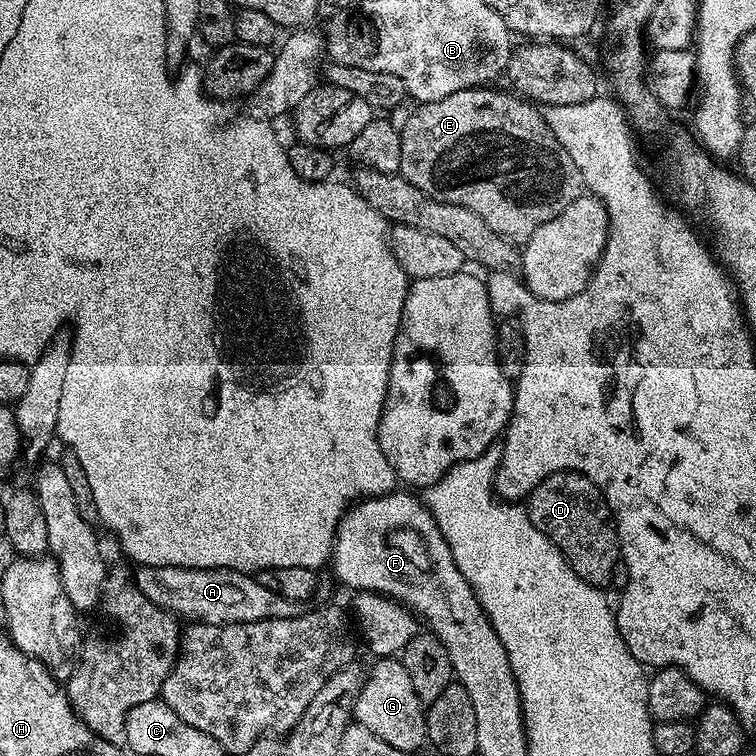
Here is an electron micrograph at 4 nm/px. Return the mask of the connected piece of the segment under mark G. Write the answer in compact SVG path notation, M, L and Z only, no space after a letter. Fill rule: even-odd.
M380 658L375 661L372 673L363 677L360 693L356 695L356 703L352 705L352 715L355 723L366 726L370 734L378 734L382 742L390 742L398 750L406 750L416 754L420 747L425 747L428 739L428 722L425 705L420 703L418 694L414 694L414 682L410 682L410 674L406 674L406 666L396 658Z

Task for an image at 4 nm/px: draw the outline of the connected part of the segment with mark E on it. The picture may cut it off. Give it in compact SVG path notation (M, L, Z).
M496 86L467 88L447 98L438 98L438 102L416 106L400 128L402 162L399 175L427 196L474 210L490 230L505 240L523 242L530 239L542 222L558 218L570 202L582 195L585 187L578 166L574 166L574 158L562 150L556 133L546 126L543 111L515 91L507 91L499 92Z

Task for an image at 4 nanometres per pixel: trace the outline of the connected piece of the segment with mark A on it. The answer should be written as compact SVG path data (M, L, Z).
M139 565L134 572L134 583L148 600L160 608L166 609L173 615L186 620L208 625L234 625L273 620L274 618L288 618L299 615L300 606L297 601L291 601L267 590L259 583L255 575L247 572L230 570L229 568L190 568L190 567L150 567Z

